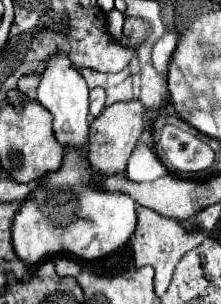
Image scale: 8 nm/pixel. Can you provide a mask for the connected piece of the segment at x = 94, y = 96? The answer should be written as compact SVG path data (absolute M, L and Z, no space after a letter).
M93 88L89 94L91 116L97 116L105 108L105 88Z

